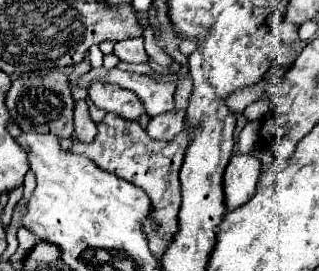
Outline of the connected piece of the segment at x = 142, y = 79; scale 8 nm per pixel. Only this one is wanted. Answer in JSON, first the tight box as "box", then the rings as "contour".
{"box":[76,67,176,115],"contour":[[[98,67],[98,69],[90,69],[86,75],[78,77],[76,83],[82,89],[88,89],[92,83],[114,83],[120,85],[124,89],[134,91],[142,103],[146,105],[146,113],[152,115],[160,115],[166,111],[174,109],[174,91],[176,85],[174,83],[156,83],[150,75],[138,75],[138,73],[128,73],[128,71],[120,71],[120,69],[106,69],[106,67]]]}

